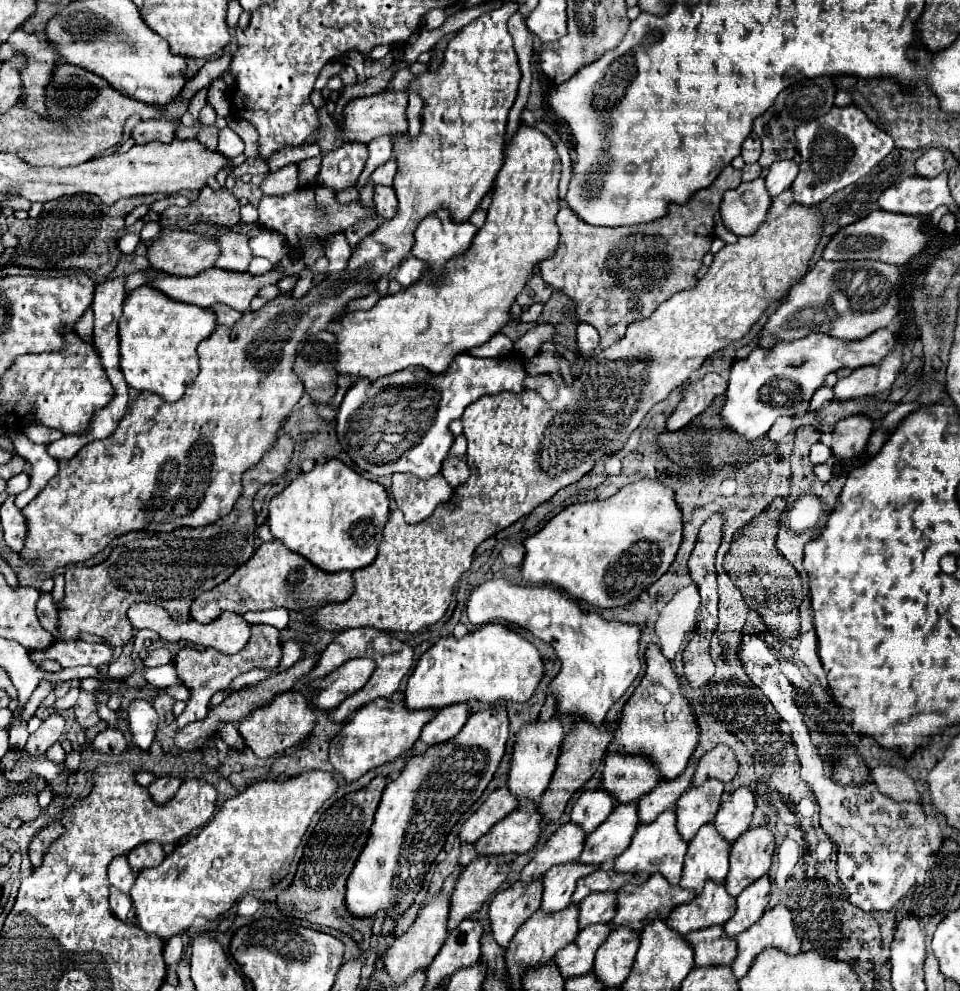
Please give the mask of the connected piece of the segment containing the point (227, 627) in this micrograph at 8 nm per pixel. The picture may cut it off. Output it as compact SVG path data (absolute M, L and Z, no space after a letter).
M138 602L134 606L130 606L128 610L128 618L132 622L132 626L136 630L140 628L150 628L150 630L156 630L160 634L160 638L168 640L168 642L188 642L188 644L194 644L194 646L204 646L204 648L216 648L224 654L236 654L240 652L248 638L250 638L250 626L246 624L246 620L240 616L240 614L234 614L234 612L222 612L220 618L208 622L208 624L200 624L196 620L174 620L162 606L154 604L154 602Z

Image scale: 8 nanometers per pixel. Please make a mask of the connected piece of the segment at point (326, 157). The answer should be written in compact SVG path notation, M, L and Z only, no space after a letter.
M356 142L342 144L336 150L322 154L322 166L316 176L318 186L326 186L332 192L350 190L358 176L364 170L364 164L368 160L368 148Z

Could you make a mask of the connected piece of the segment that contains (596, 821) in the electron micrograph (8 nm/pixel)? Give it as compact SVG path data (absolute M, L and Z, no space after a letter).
M602 788L600 790L586 790L576 800L570 816L576 826L580 826L586 834L590 834L610 816L614 806L616 804L610 802L610 798L606 798L606 794L602 794Z

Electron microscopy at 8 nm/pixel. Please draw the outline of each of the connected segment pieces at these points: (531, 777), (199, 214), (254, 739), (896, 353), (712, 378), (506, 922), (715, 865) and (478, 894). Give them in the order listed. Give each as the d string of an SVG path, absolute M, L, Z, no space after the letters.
M550 718L544 724L540 724L540 722L528 724L518 734L516 744L514 744L512 762L510 762L508 790L520 802L538 800L544 794L544 790L548 788L552 774L556 770L556 758L558 758L558 750L560 750L560 744L562 744L562 736L564 736L564 730L562 730L562 724L560 724L558 718Z
M200 190L198 200L188 206L170 206L160 214L162 226L190 226L194 222L210 222L220 226L234 226L240 222L240 204L230 190Z
M288 690L284 694L274 696L268 704L262 704L252 714L248 714L238 724L238 732L244 738L246 746L250 746L258 758L270 758L288 748L300 746L304 742L304 738L312 732L314 722L316 722L316 718L312 714L310 704L302 696L302 692Z
M898 344L878 366L862 366L852 370L850 376L840 378L832 388L836 400L852 400L862 396L882 394L892 388L902 366L902 346Z
M706 374L702 380L686 384L682 392L682 400L674 408L674 412L666 420L666 432L676 432L686 426L694 416L702 414L714 396L722 396L726 392L726 378L720 374Z
M514 882L506 890L498 892L488 906L488 918L494 940L506 948L516 930L538 910L542 886L530 882L530 886L520 886Z
M704 824L690 840L680 886L700 894L706 882L722 884L728 874L730 844L716 834L712 824Z
M474 858L464 868L450 894L448 930L454 930L464 918L480 910L488 896L504 884L508 872L508 858Z

